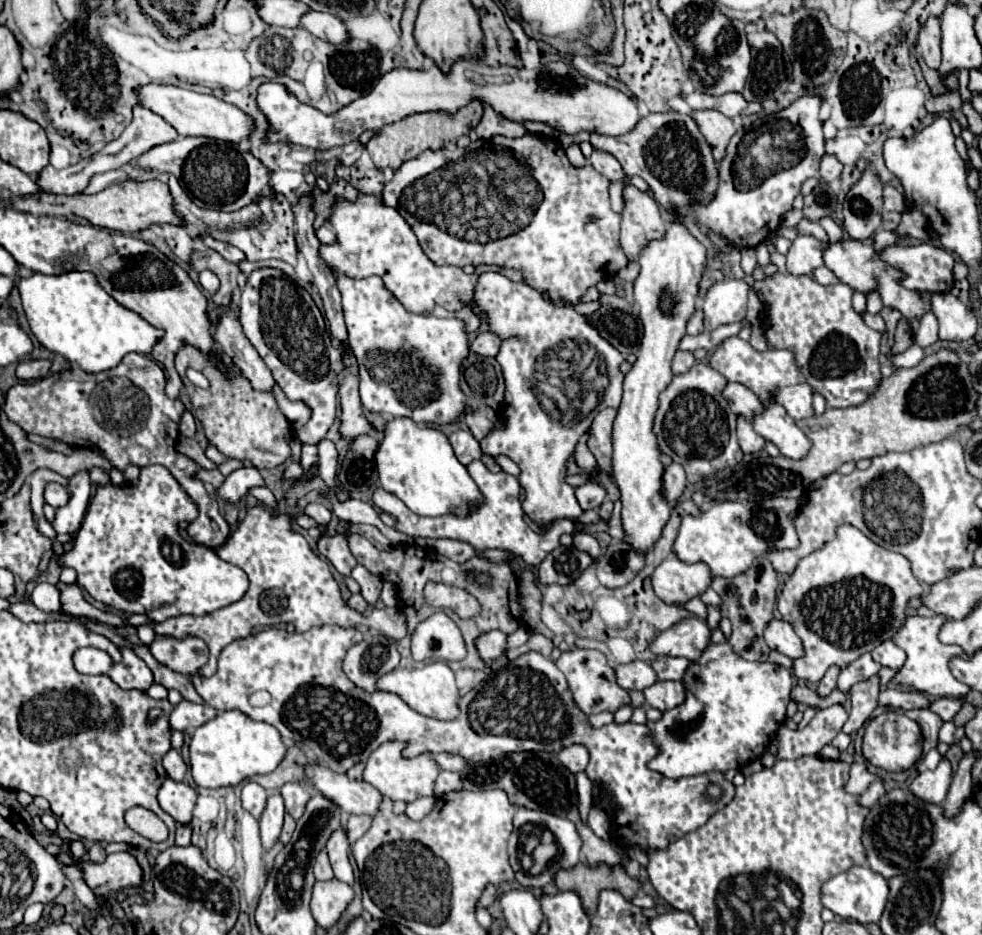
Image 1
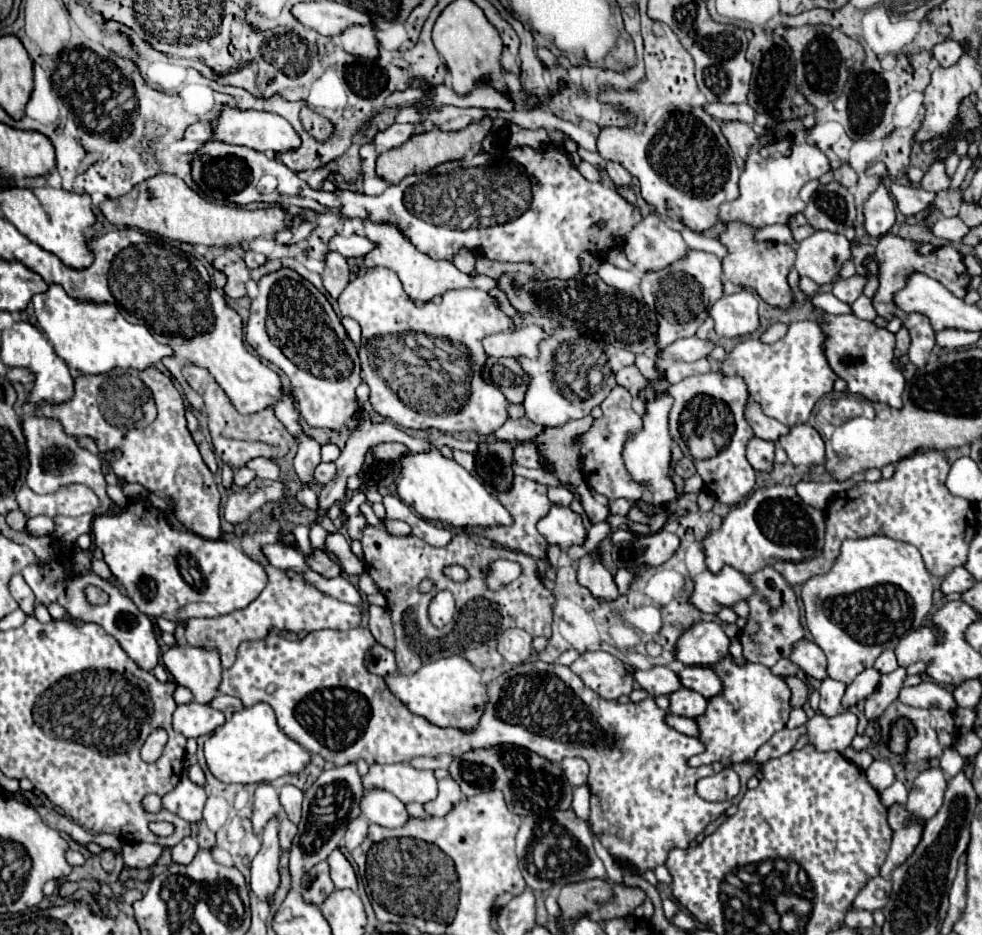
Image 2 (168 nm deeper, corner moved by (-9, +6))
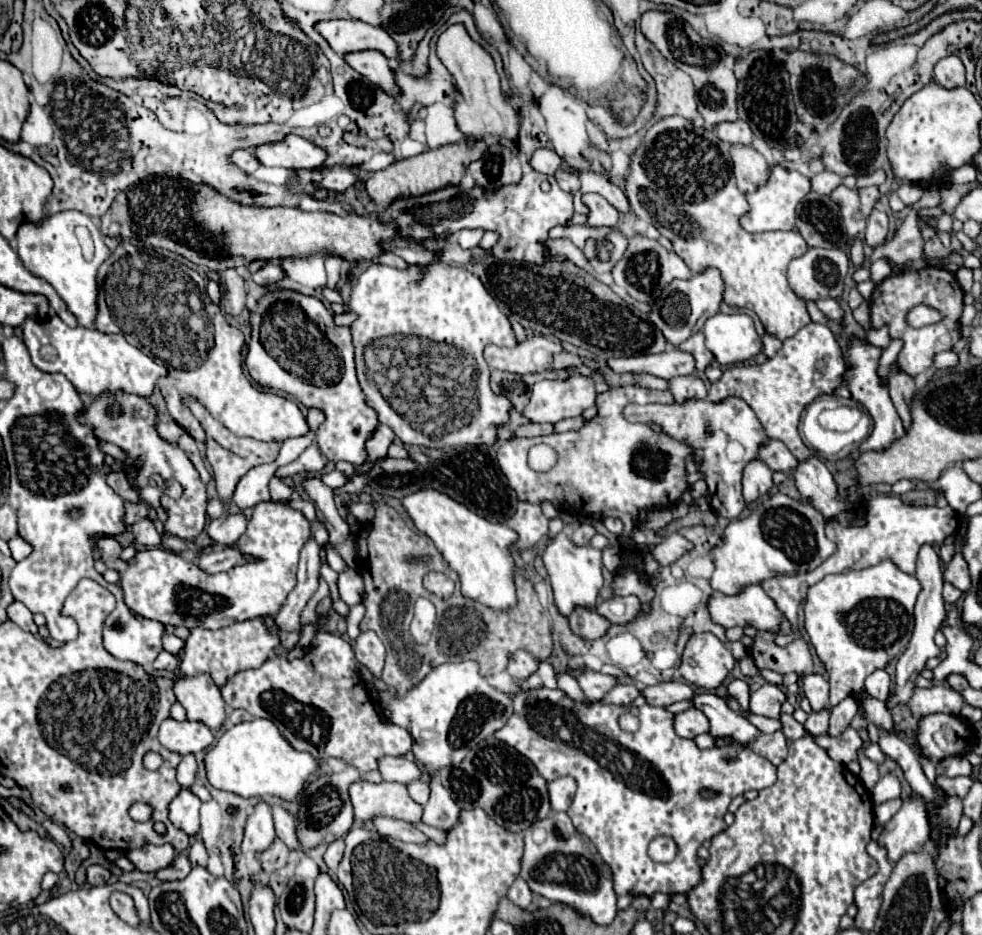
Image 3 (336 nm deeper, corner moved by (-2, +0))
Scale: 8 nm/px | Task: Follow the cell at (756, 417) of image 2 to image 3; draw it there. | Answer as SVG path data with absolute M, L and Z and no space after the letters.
M767 439L759 445L759 459L765 461L773 471L791 471L797 465L797 459L789 453L783 441Z

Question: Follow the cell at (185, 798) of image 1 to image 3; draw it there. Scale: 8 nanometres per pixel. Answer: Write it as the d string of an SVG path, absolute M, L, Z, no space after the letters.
M181 789L179 795L169 803L169 821L183 829L187 835L195 835L199 831L199 797L189 789Z

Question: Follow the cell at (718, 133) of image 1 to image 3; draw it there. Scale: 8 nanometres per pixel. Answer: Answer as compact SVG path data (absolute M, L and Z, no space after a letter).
M731 145L731 157L733 157L733 173L737 179L737 187L747 193L757 189L757 185L765 183L765 177L769 173L765 157L751 145Z

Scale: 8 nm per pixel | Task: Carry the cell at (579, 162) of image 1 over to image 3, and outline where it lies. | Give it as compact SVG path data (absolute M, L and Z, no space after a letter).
M585 193L583 203L591 209L589 217L587 217L587 227L591 229L599 229L599 227L617 227L617 217L619 211L613 209L613 205L609 201L605 201L605 197L597 195L597 193Z

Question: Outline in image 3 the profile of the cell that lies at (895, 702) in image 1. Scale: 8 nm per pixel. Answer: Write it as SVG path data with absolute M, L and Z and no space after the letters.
M933 685L929 689L915 689L913 697L907 703L907 709L913 715L931 715L931 713L947 713L947 715L959 715L963 707L963 697L945 687L945 685Z

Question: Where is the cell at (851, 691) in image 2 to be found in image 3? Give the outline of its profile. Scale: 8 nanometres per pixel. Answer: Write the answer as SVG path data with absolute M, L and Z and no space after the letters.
M847 697L845 701L841 701L839 705L835 705L831 709L831 725L829 725L829 735L841 735L845 731L845 727L851 723L851 719L855 717L855 713L859 711L859 703L855 697Z

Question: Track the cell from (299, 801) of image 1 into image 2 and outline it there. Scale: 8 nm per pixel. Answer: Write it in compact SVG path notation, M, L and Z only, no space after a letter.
M284 785L282 791L280 791L280 803L286 811L286 817L298 825L300 821L300 807L302 807L302 799L304 799L304 793L292 785Z

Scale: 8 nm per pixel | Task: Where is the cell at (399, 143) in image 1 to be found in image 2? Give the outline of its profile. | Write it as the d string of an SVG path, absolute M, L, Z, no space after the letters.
M482 119L480 123L472 123L468 125L466 129L462 131L450 131L450 133L444 133L444 131L430 131L430 133L424 133L424 135L414 135L408 143L384 153L378 157L378 163L376 163L376 173L388 181L390 185L396 185L400 183L406 175L414 175L414 173L426 173L426 171L432 171L434 167L446 163L446 161L456 161L456 159L464 159L468 149L472 149L476 143L482 143L484 137L488 135L492 127L492 121L490 119Z

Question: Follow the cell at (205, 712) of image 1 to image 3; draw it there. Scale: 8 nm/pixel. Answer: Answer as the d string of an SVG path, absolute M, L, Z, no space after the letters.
M169 717L159 727L161 745L181 755L203 751L213 743L213 739L215 737L211 729L201 721L189 721L189 719L175 721Z

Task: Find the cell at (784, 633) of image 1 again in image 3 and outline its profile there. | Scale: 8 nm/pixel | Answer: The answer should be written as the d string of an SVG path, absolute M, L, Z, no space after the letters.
M807 673L801 677L801 685L805 691L805 697L809 699L813 711L821 711L829 707L829 683L819 673Z

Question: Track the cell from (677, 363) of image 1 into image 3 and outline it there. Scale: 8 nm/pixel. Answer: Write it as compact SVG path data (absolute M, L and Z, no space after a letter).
M683 375L669 379L669 391L673 393L675 401L685 401L689 397L707 397L707 387L701 377L697 375Z

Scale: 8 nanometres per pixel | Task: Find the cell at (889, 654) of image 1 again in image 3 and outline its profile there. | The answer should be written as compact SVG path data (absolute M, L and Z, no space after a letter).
M885 669L873 671L873 673L865 679L865 689L867 689L867 693L871 693L875 699L885 701L885 697L889 695L889 689L891 689L891 681L889 681L887 671L885 671Z

